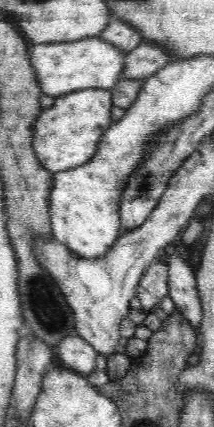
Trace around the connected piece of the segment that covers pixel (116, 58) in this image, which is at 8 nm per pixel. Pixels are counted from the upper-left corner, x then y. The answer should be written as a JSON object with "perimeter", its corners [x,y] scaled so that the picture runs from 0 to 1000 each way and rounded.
{"perimeter":[[[453,84],[290,101],[182,101],[154,105],[136,136],[192,215],[271,227],[397,208],[523,208],[570,187],[589,159],[584,131],[565,115]]]}

